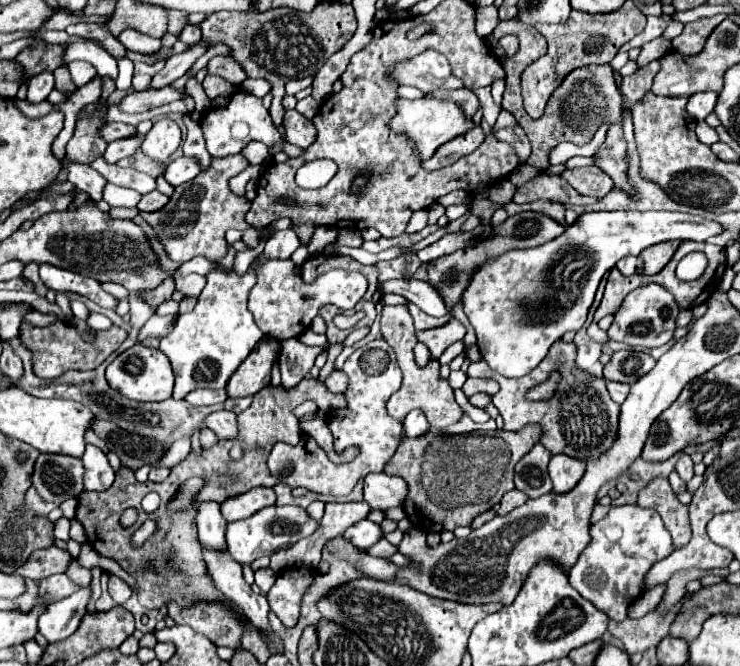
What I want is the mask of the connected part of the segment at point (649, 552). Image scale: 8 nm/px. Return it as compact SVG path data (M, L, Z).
M639 505L611 507L605 519L591 525L591 543L579 555L575 567L569 569L569 583L585 599L607 611L609 619L625 621L629 605L643 593L643 575L651 565L673 551L671 535L659 513Z

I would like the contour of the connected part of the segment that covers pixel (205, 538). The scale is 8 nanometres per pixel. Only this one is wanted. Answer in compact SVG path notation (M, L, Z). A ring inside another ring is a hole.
M201 501L195 507L195 523L199 529L199 539L205 547L213 551L225 549L225 525L227 521L219 513L219 503Z

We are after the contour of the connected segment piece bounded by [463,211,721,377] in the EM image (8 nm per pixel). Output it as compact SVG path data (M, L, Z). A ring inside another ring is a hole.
M591 211L537 249L509 251L487 261L463 293L463 309L477 333L483 361L503 377L527 375L563 333L583 327L601 277L621 257L639 255L649 245L673 239L705 241L719 231L715 221L689 213Z

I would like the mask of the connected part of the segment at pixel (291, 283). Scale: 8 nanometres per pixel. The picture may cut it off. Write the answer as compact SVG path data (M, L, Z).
M289 259L263 261L257 269L257 275L257 285L251 289L249 295L249 311L255 315L255 323L259 325L259 329L267 337L273 337L277 341L299 337L301 333L305 333L321 305L333 303L339 309L351 309L367 291L367 279L361 273L343 269L327 271L321 277L317 277L315 283L309 285L299 275L295 275L295 265Z

